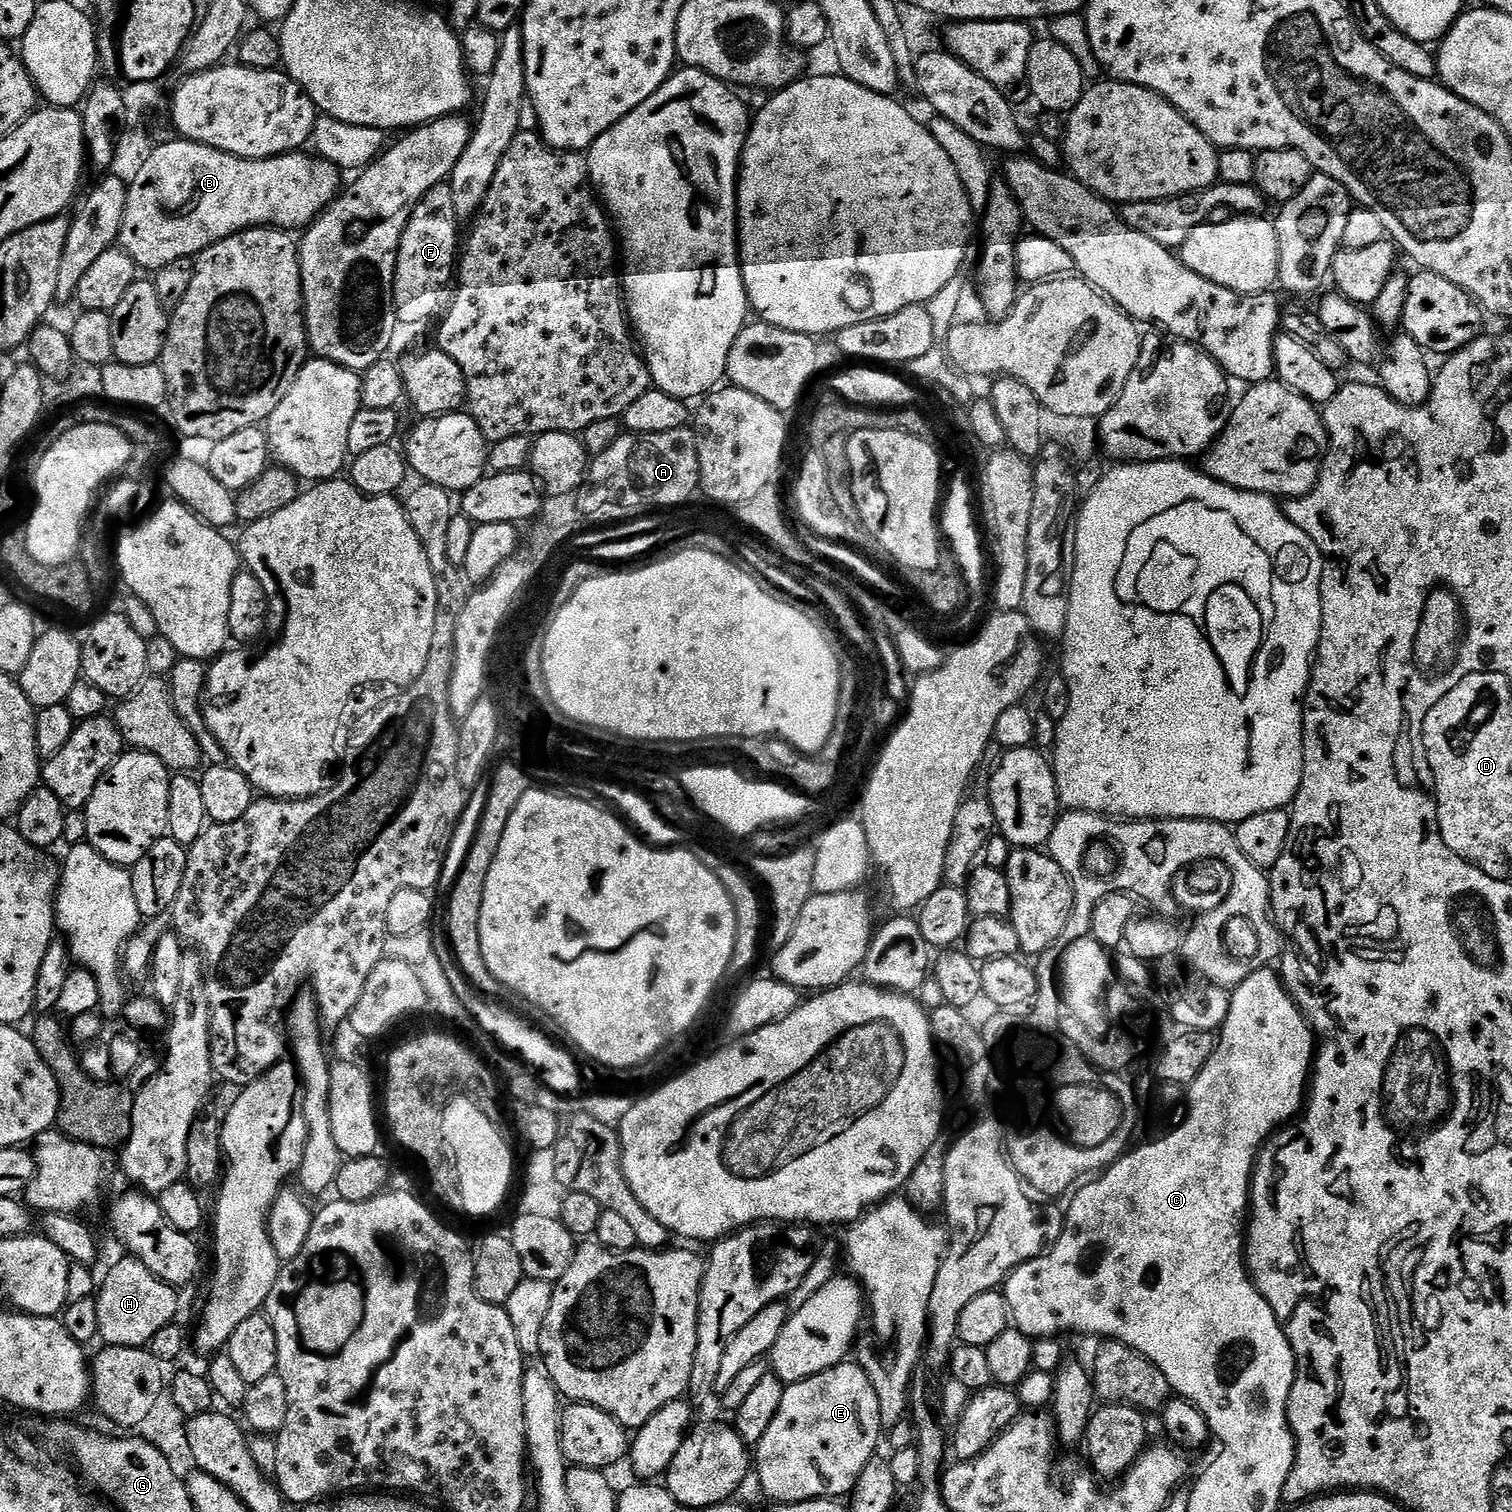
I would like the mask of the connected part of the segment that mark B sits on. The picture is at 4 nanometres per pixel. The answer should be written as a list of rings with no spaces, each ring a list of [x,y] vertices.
[[[175,138],[168,140],[165,144],[157,143],[152,149],[149,158],[143,163],[142,170],[134,178],[132,183],[128,184],[128,197],[126,198],[126,214],[122,218],[122,230],[120,231],[119,247],[127,252],[128,257],[136,264],[137,269],[144,270],[149,268],[149,273],[155,274],[160,268],[168,266],[170,262],[188,257],[195,258],[200,253],[205,252],[210,246],[214,246],[222,238],[233,236],[239,232],[245,232],[248,228],[258,228],[261,226],[275,226],[281,230],[293,230],[292,228],[307,229],[308,225],[336,199],[341,191],[340,176],[341,169],[329,160],[317,158],[315,155],[303,156],[303,151],[297,150],[287,152],[285,156],[272,156],[268,160],[239,160],[236,156],[231,156],[228,152],[223,152],[217,148],[211,148],[205,144],[199,144],[193,140]]]

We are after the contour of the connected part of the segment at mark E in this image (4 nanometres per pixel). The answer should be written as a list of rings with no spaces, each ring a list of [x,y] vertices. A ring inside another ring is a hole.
[[[855,1362],[836,1364],[822,1374],[787,1385],[774,1422],[770,1422],[766,1434],[762,1434],[754,1446],[754,1472],[760,1475],[760,1488],[769,1496],[769,1501],[793,1504],[803,1500],[847,1497],[862,1470],[866,1470],[866,1462],[878,1452],[876,1447],[882,1433],[879,1401],[870,1378]]]

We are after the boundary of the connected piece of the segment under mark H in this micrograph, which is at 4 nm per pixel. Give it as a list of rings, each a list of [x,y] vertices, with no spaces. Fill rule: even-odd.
[[[123,1258],[108,1273],[98,1288],[98,1295],[95,1297],[98,1306],[98,1326],[100,1327],[99,1339],[105,1345],[130,1346],[131,1348],[142,1348],[151,1345],[154,1334],[162,1330],[162,1326],[173,1323],[180,1312],[180,1296],[175,1287],[162,1278],[158,1278],[147,1268],[143,1262],[135,1258]]]

